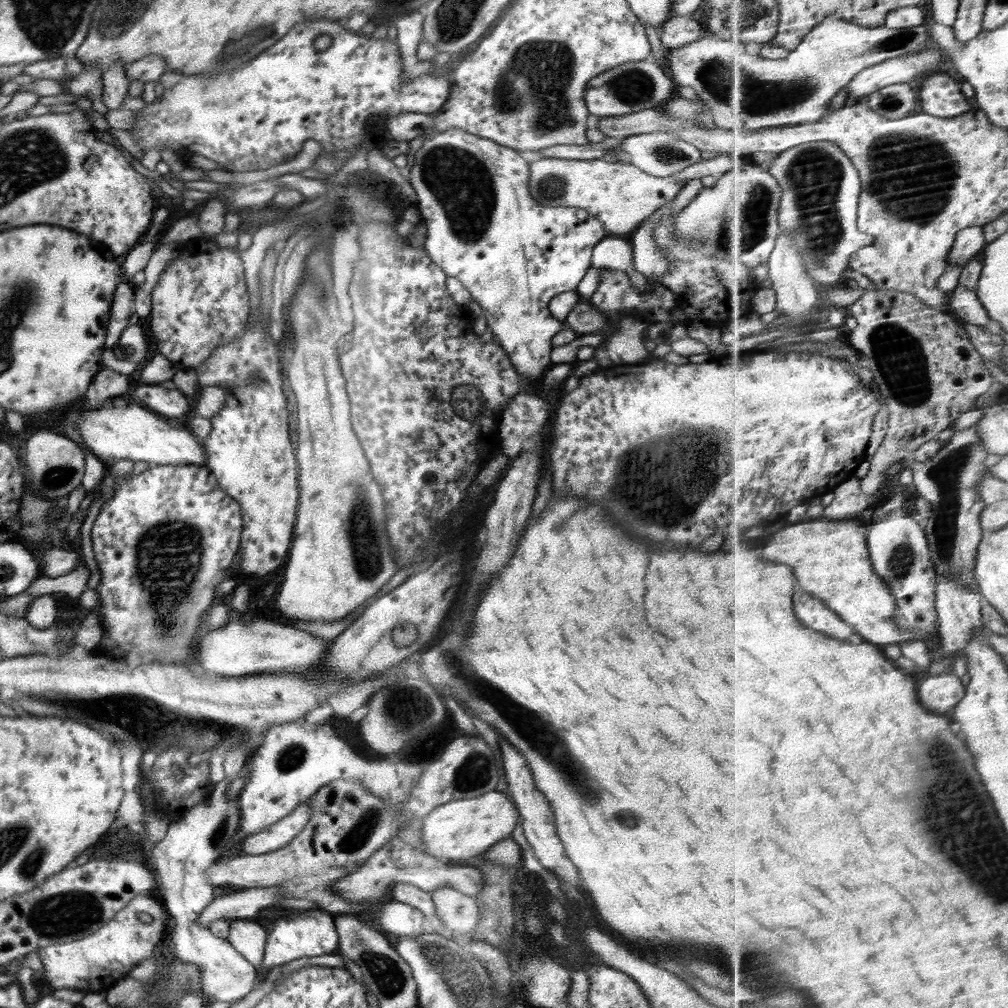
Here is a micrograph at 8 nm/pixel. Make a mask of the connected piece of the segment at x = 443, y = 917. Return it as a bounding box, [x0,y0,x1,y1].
[431,888,479,934]

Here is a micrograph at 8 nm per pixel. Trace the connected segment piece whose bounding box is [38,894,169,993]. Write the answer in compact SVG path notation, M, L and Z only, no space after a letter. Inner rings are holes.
M134 895L112 920L90 936L40 948L38 954L44 965L47 982L55 989L70 988L85 993L108 989L136 965L140 965L147 958L153 958L154 948L157 948L156 944L165 930L164 920L168 917L162 901L148 895ZM142 912L150 914L152 922L141 922L138 914Z

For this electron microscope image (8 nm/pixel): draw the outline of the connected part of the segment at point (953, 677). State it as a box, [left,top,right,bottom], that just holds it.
[920,672,966,714]

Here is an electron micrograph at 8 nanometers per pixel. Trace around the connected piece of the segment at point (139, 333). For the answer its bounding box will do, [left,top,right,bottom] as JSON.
[112,325,148,367]

